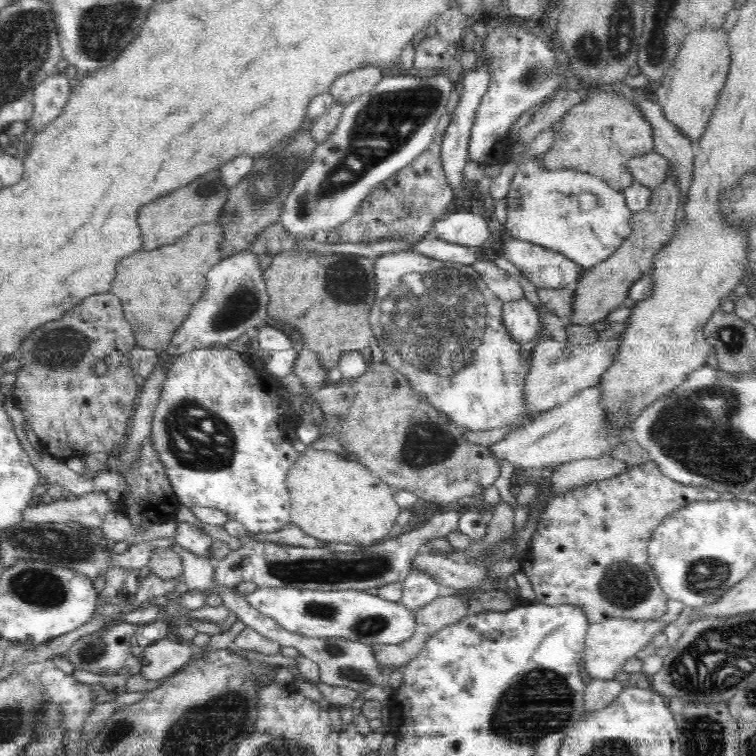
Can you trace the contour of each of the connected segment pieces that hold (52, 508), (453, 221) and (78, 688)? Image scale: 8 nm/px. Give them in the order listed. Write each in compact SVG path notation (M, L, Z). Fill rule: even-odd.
M97 490L79 497L66 495L61 500L53 500L51 503L37 502L35 505L28 505L23 510L23 519L33 523L68 523L76 521L77 525L85 528L92 528L93 532L99 532L106 515L112 511L112 501L108 499L105 492Z
M456 207L436 221L431 235L449 243L480 247L490 236L490 228L485 217L485 214L466 212L465 208Z
M56 668L42 671L34 682L46 686L47 699L58 706L61 721L68 733L80 733L92 708L98 704L92 685L79 682Z

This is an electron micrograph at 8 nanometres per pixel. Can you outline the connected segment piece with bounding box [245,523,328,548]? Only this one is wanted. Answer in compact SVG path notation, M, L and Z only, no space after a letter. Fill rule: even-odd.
M288 524L280 528L278 532L258 532L246 534L245 540L249 541L274 542L282 545L290 545L306 548L318 548L326 546L326 541L316 539L302 531L300 527L294 524Z

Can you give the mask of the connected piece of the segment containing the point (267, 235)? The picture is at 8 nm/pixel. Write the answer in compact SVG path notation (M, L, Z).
M276 221L260 231L250 246L250 252L256 257L264 256L264 253L272 253L272 258L274 258L277 253L294 249L297 242L298 238L288 233L280 222Z

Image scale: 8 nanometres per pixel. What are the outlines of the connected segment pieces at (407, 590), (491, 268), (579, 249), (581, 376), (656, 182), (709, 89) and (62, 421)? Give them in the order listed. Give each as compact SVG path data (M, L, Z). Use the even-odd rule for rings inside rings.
M413 568L403 581L400 601L406 608L415 612L432 602L438 594L440 594L440 584L424 571L418 571L418 568Z
M484 258L471 266L478 271L489 290L503 303L524 298L520 283L494 261Z
M542 157L525 162L517 168L505 200L507 202L505 226L508 234L514 239L544 246L566 255L570 260L580 264L581 277L586 269L591 269L595 264L614 254L632 232L631 218L634 212L627 207L622 191L612 189L606 181L590 173L576 169L550 170L542 165ZM584 194L594 194L598 204L592 208L590 206L584 208L580 204L580 196Z
M541 332L536 346L531 350L530 372L524 379L523 400L527 406L529 418L546 412L555 406L568 402L582 389L598 385L600 376L616 361L619 354L618 346L622 338L614 337L606 342L596 342L589 345L560 343L558 340L548 338L546 332Z
M655 150L631 158L627 167L633 181L644 183L644 186L651 189L659 187L664 182L671 168L668 159Z
M696 28L684 38L676 60L660 80L660 88L654 92L665 117L694 144L702 138L710 122L727 81L730 61L728 33L723 28Z
M96 294L74 306L56 322L48 322L34 330L20 346L22 367L16 372L15 386L8 394L24 414L26 424L38 436L40 446L58 461L91 452L109 453L127 442L128 429L134 414L137 388L129 357L137 347L130 324L122 314L122 304L112 294Z

